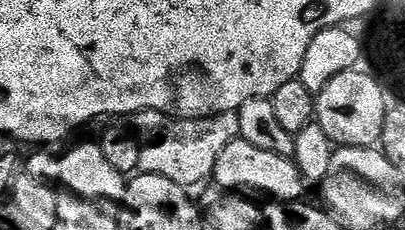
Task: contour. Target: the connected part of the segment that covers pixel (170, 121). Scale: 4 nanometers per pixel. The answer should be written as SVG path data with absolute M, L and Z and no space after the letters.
M155 109L133 114L133 132L140 145L138 173L164 175L172 183L183 187L210 181L214 176L216 159L228 147L228 143L239 140L240 119L237 112L217 113L214 117L169 117Z

